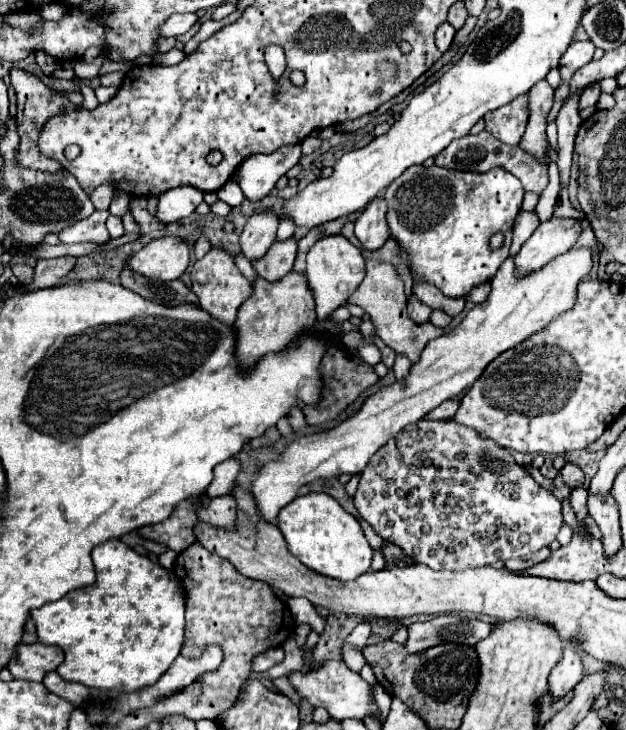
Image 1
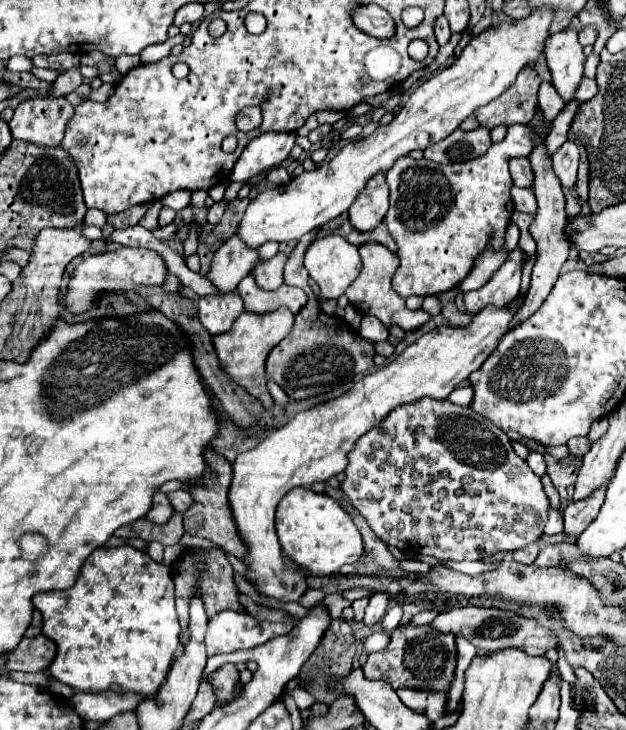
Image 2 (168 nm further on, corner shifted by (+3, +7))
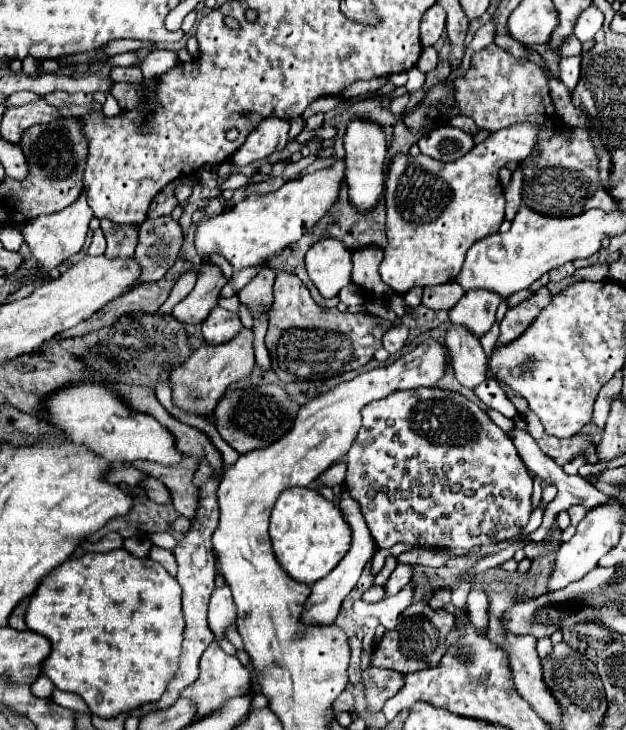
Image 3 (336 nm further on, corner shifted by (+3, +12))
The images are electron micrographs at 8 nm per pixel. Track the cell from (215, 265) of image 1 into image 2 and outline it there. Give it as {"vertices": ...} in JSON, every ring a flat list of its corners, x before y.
{"vertices":[[219,291,199,299,199,319,211,335,229,331,241,311,243,311,243,299,239,291,233,293]]}

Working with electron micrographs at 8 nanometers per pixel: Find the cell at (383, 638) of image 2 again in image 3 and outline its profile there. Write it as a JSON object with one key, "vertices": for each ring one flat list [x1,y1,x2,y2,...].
{"vertices":[[409,582,399,594,395,596,387,596,383,598,381,602,367,603,362,600,355,601,353,604,353,611,358,616,377,616,379,622,381,618,387,622,381,622,386,630,393,630,397,626,397,618,399,614,411,606,411,598,413,598,413,592,415,592,415,584]]}

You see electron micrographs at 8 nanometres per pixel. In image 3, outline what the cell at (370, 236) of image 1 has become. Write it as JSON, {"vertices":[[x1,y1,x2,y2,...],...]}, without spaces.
{"vertices":[[353,118,347,126,343,146,345,146,345,170,347,170,345,180,349,184,349,200,361,212,373,210,385,188,383,160,387,154,387,142,383,126,379,126,369,118]]}

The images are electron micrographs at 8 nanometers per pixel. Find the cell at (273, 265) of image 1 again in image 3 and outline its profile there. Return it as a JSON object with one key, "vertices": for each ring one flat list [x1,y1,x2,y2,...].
{"vertices":[[263,268,247,286,239,290,237,296,251,310,253,318,269,312,273,304,273,282,275,282,275,274,269,268]]}

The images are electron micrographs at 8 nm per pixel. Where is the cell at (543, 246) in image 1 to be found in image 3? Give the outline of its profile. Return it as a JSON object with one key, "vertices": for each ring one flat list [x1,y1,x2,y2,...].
{"vertices":[[487,290,467,292,449,312,449,320,451,324,461,324,469,328,469,332,475,332,475,336,481,338,493,326,499,302,499,296]]}

